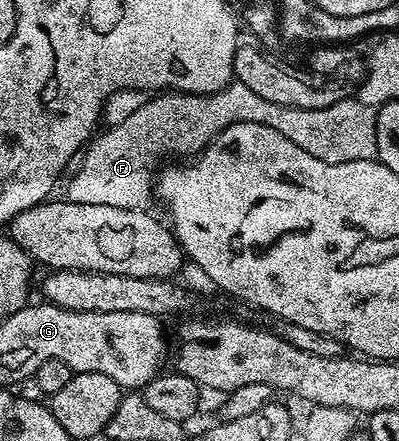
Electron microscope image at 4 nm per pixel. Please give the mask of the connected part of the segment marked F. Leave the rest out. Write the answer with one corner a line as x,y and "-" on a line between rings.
237,80
215,94
162,92
149,97
124,123
104,129
102,135
99,133
89,143
86,159
78,162
76,176
65,187
65,197
76,204
146,210
150,197
153,199
156,194
158,161
165,154
197,155
222,131
241,122
264,124
264,128
272,128
280,132
280,136
288,136
292,144
304,148
304,152
312,152
316,160
324,160
328,164
377,159
375,113
375,107
365,106
357,100
339,100
336,104
315,110
276,104

